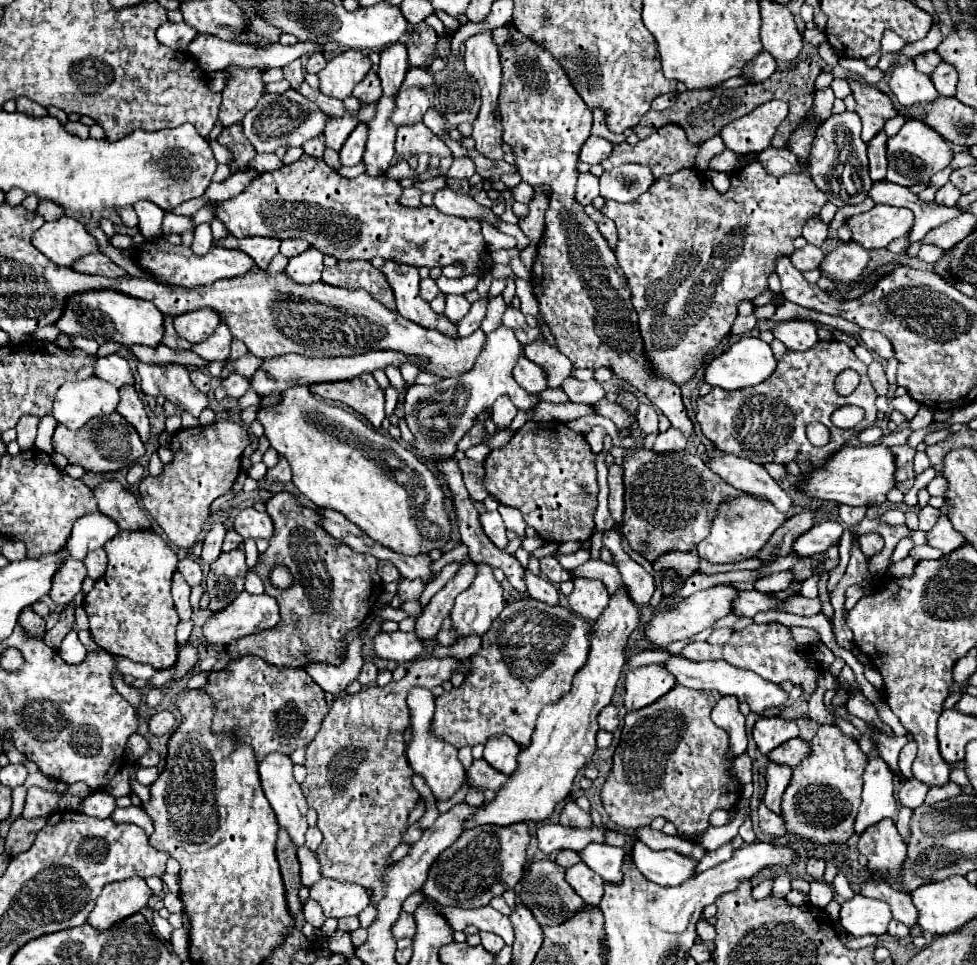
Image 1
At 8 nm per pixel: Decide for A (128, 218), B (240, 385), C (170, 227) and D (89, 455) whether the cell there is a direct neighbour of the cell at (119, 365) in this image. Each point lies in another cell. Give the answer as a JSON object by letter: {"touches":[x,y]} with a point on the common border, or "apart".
{"A":"apart","B":"apart","C":"apart","D":"apart"}

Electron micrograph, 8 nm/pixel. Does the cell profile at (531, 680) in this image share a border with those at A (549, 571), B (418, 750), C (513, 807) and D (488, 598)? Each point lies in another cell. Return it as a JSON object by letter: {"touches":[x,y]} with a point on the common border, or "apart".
{"A":"apart","B":{"touches":[435,732]},"C":{"touches":[566,692]},"D":{"touches":[494,620]}}

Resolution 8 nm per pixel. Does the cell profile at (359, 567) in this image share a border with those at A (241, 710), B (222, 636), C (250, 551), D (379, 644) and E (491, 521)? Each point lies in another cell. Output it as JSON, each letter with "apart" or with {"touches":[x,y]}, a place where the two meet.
{"A":{"touches":[268,663]},"B":{"touches":[264,630]},"C":{"touches":[258,562]},"D":"apart","E":"apart"}

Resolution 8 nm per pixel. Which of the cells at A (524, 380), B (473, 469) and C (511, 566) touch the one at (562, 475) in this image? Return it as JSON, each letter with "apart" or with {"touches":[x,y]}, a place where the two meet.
{"A":"apart","B":{"touches":[483,480]},"C":"apart"}

